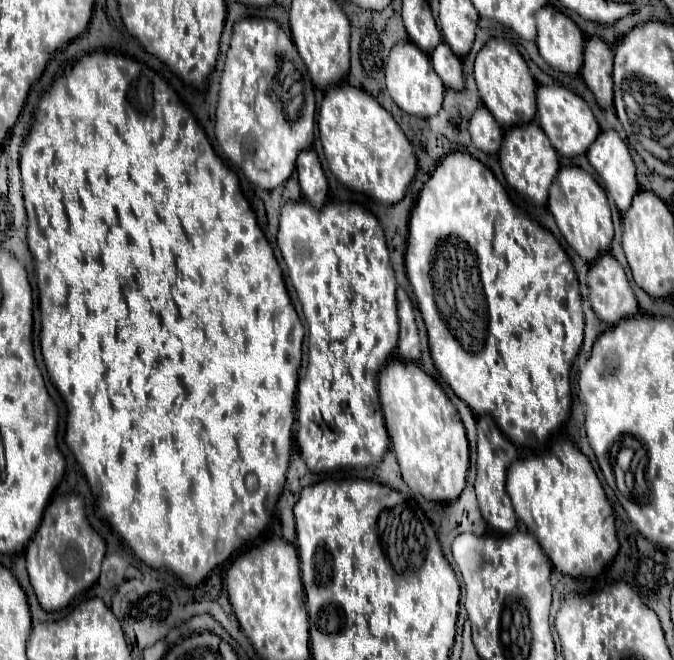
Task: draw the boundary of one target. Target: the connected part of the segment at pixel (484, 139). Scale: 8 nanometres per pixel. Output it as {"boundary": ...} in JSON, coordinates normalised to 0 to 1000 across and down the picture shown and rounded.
{"boundary":[[[724,164],[706,167],[697,185],[697,203],[700,203],[700,218],[715,227],[718,233],[736,233],[745,218],[745,194],[736,188]]]}

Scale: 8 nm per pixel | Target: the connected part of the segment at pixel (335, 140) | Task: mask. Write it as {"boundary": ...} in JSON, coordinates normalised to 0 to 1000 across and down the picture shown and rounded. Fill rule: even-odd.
{"boundary":[[[519,127],[487,133],[472,173],[472,197],[484,245],[507,282],[534,288],[564,309],[588,309],[599,300],[617,264],[617,233],[582,173],[558,148]]]}

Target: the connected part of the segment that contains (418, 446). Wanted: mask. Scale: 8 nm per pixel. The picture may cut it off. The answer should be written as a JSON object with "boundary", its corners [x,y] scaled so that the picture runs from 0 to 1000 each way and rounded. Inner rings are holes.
{"boundary":[[[579,548],[564,564],[561,597],[582,682],[602,736],[641,761],[674,761],[691,736],[694,664],[680,621],[617,548]]]}

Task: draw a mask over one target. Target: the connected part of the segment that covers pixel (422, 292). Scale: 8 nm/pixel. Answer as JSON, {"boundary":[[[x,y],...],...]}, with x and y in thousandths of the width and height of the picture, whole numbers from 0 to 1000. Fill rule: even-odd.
{"boundary":[[[688,230],[665,233],[644,258],[638,273],[629,279],[620,306],[608,327],[608,348],[605,348],[605,373],[602,373],[602,412],[605,424],[611,430],[611,439],[620,455],[620,467],[626,473],[635,515],[638,515],[638,533],[644,542],[647,558],[653,561],[662,582],[677,594],[682,606],[688,606],[706,627],[730,627],[733,639],[748,652],[748,661],[757,664],[763,673],[798,679],[813,670],[813,661],[828,652],[837,636],[846,627],[846,609],[849,609],[849,591],[846,591],[846,555],[864,524],[864,503],[866,503],[866,476],[864,476],[864,455],[861,455],[861,436],[858,436],[858,418],[852,412],[852,403],[846,391],[840,388],[837,376],[828,370],[828,364],[801,339],[786,333],[777,318],[763,312],[745,285],[745,279],[733,270],[733,264],[706,239]]]}

